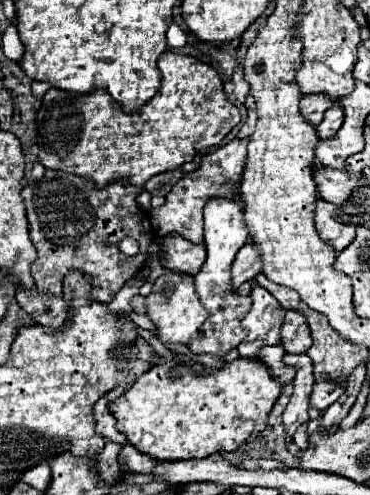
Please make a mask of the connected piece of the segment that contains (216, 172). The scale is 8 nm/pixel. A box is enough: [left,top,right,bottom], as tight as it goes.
[151,140,247,242]

